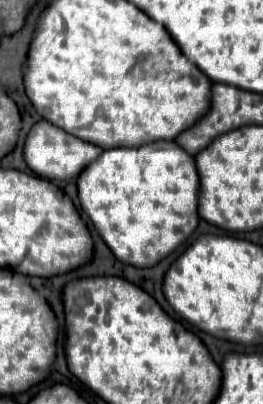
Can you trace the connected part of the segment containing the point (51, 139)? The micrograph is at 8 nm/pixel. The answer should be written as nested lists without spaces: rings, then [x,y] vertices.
[[[38,121],[34,123],[34,127],[28,131],[26,141],[24,141],[24,161],[26,165],[40,177],[48,177],[48,179],[76,179],[76,171],[80,171],[80,167],[94,159],[96,155],[100,155],[100,147],[86,143],[54,125],[50,125],[48,121]]]

